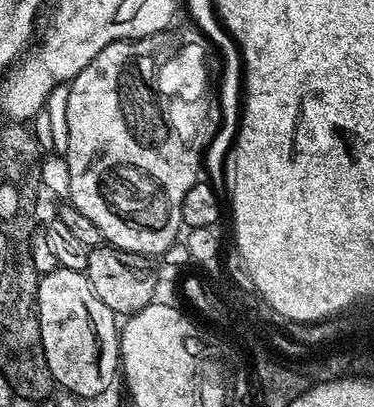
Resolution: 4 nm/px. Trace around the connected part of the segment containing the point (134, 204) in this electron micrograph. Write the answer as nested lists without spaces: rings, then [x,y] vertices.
[[[121,42],[101,49],[66,88],[68,147],[65,156],[71,190],[69,202],[100,230],[110,246],[135,257],[159,257],[180,238],[181,201],[185,201],[185,193],[195,184],[195,155],[191,155],[191,147],[179,139],[181,133],[163,123],[163,111],[155,107],[155,99],[151,99],[151,91],[147,91],[147,87],[151,87],[147,79],[151,79],[151,71],[155,71],[151,50],[130,51],[127,47],[130,46],[126,42]]]

